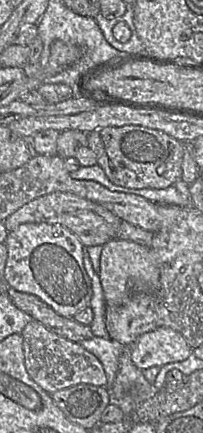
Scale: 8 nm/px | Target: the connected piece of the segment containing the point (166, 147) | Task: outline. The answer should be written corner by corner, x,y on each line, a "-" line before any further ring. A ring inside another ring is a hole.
138,125
109,126
87,133
87,146
95,153
97,164
115,185
131,189
165,189
174,185
182,177
184,143
163,131

